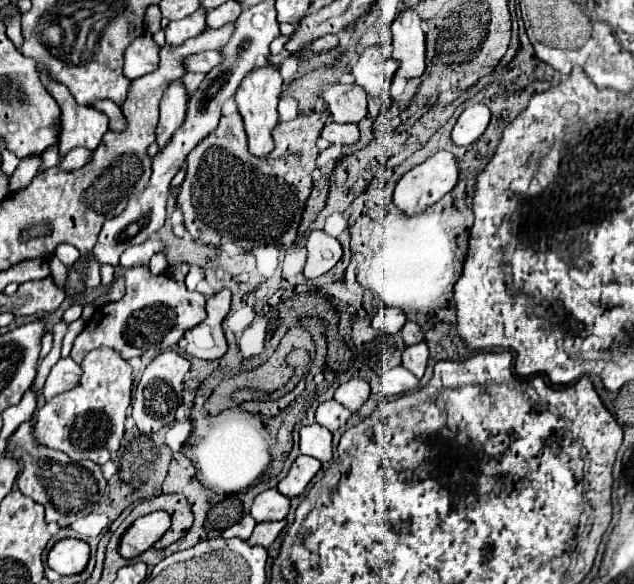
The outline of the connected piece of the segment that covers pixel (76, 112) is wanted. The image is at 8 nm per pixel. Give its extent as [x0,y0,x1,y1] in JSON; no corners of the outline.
[39,70,109,160]

